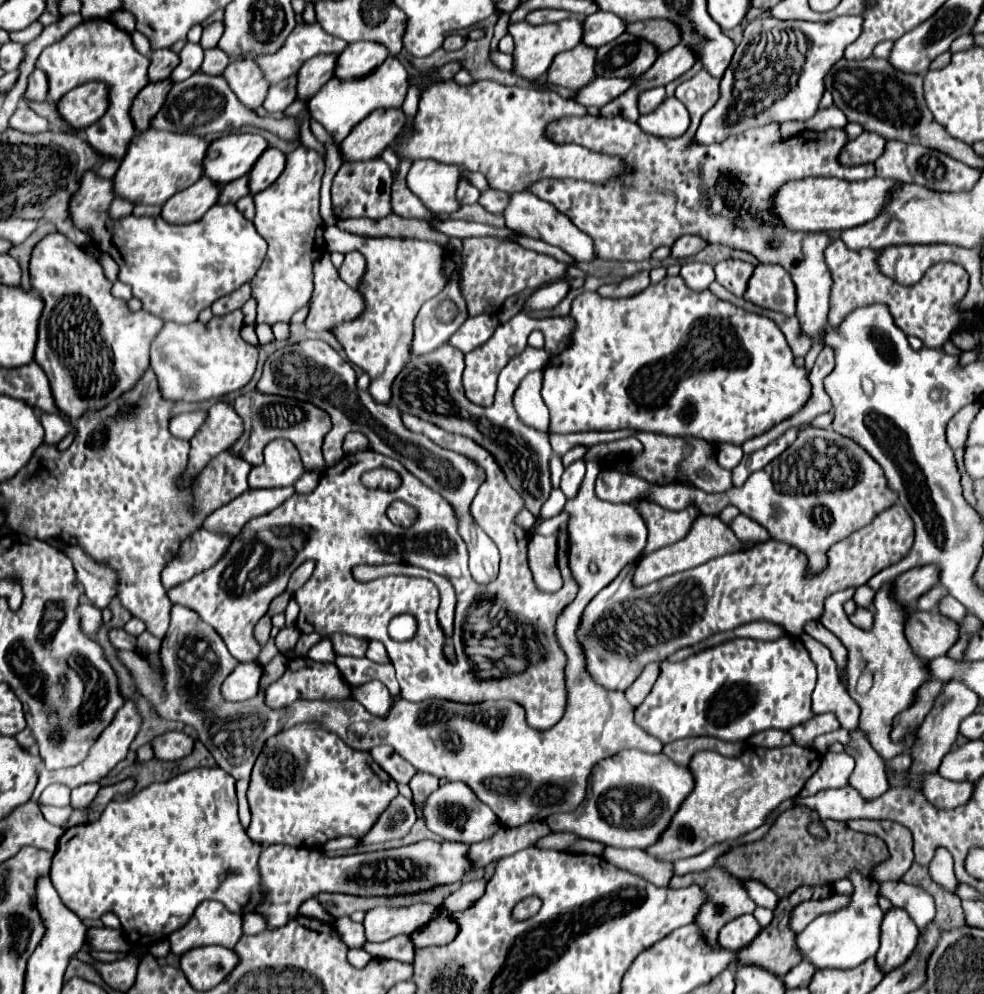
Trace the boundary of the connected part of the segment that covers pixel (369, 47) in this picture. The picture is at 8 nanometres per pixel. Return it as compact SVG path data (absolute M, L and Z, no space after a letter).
M353 42L337 58L335 78L355 80L373 72L387 58L385 46L377 42Z

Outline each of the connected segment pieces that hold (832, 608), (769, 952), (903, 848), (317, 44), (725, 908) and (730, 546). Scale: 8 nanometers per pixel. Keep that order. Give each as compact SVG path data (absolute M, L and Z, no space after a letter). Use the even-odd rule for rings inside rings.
M885 584L877 594L875 594L875 622L873 628L869 632L857 630L851 626L848 616L846 615L843 605L846 601L852 599L855 588L848 588L843 591L835 592L829 596L829 600L825 600L825 618L821 614L821 624L833 632L843 646L849 652L849 694L851 698L855 698L855 702L861 708L861 718L859 718L859 728L863 732L867 732L871 746L875 748L875 752L883 758L889 760L905 750L911 748L913 744L913 736L909 736L903 744L893 744L889 740L889 732L893 726L893 718L897 712L909 708L909 704L915 700L915 690L931 678L931 674L925 670L925 660L917 658L913 654L913 650L909 648L905 634L903 634L903 624L905 624L905 612L901 606L895 606L893 598L891 598L891 586ZM861 674L871 674L873 676L873 686L867 694L859 694L857 692L857 678Z
M801 886L797 888L793 894L785 896L779 900L777 908L775 908L775 916L771 920L769 926L765 926L757 936L755 940L747 946L747 962L737 958L739 962L737 964L747 964L747 966L761 966L769 972L773 972L775 976L785 976L797 962L801 962L801 956L797 954L797 948L795 948L795 934L789 930L789 914L791 910L803 902L803 900L819 900L819 898L827 898L833 890L829 886Z
M857 819L847 822L849 828L865 834L883 834L883 838L893 838L890 856L873 868L873 880L883 884L886 881L899 881L914 860L913 836L909 828L890 820Z
M301 22L301 24L297 24L297 28L293 28L293 32L289 34L289 40L285 40L285 44L277 52L269 54L269 56L243 54L243 58L257 62L259 68L261 68L261 72L263 72L263 76L265 76L265 80L269 84L275 84L275 82L281 82L281 80L285 80L289 76L295 76L305 60L309 60L313 56L319 56L319 54L339 54L345 46L347 46L345 40L335 38L335 36L329 36L319 24L315 24L315 22L313 24Z
M717 866L707 868L703 872L691 872L691 874L685 874L685 876L673 876L673 880L669 882L669 888L687 888L687 886L691 886L695 882L707 894L707 902L701 906L701 912L697 914L695 924L697 924L697 928L701 928L701 934L705 936L705 940L709 940L711 944L717 944L717 932L721 930L721 926L725 926L727 922L731 922L737 916L753 914L753 910L757 908L757 904L747 896L747 892L741 890L739 880L733 878L725 870L719 870Z
M701 516L693 524L687 538L683 538L681 542L675 542L671 546L665 546L661 550L653 552L653 554L641 556L639 562L637 562L633 582L637 586L651 584L655 580L661 580L661 578L669 576L669 574L677 574L677 572L685 572L685 570L691 570L695 566L701 566L701 564L705 564L705 562L709 562L717 556L723 556L723 554L729 554L729 552L739 552L739 550L749 550L749 548L753 548L753 544L755 542L739 541L731 532L731 528L719 520L719 516ZM713 546L715 546L715 554L713 554Z

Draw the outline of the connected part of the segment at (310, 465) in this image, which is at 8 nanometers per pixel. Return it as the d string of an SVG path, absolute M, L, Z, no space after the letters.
M257 390L241 394L235 400L233 408L243 418L245 432L235 442L235 446L231 450L235 454L239 454L243 460L247 460L251 466L261 464L263 448L273 438L287 438L287 440L291 440L297 446L305 470L319 470L319 472L323 472L327 468L325 458L321 454L321 444L323 444L323 436L331 430L331 416L323 408L317 408L315 404L301 402L301 400L295 400L295 398L261 394Z

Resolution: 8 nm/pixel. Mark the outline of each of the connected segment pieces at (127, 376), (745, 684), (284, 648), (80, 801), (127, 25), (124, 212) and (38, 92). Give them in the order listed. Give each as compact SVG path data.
M51 232L31 252L29 280L45 302L35 360L51 382L57 406L69 418L103 408L141 378L149 366L149 344L163 320L145 310L131 312L125 300L113 298L95 252L73 244L61 232Z
M783 636L773 642L735 638L689 656L683 662L661 662L657 682L653 684L643 704L635 708L635 724L651 736L659 738L663 744L689 736L715 736L719 740L739 742L767 728L787 732L803 722L809 722L815 716L811 708L815 680L817 666L797 636Z
M295 626L281 628L281 632L275 638L277 650L283 652L283 654L287 654L289 650L293 650L293 646L297 643L299 636L301 636L301 631L295 628Z
M83 784L83 786L75 788L73 790L73 796L71 796L71 806L73 808L83 808L83 806L91 804L93 798L97 796L99 788L101 788L99 784Z
M119 10L119 12L117 12L117 16L113 14L111 22L115 22L119 28L123 28L123 30L125 30L125 32L129 32L129 34L135 30L135 26L133 26L133 16L131 16L129 12L125 12L125 10Z
M115 198L113 204L109 206L109 216L113 216L113 220L121 220L123 216L129 216L131 212L133 212L133 204L123 198Z
M35 68L35 72L29 76L29 86L27 86L27 92L25 92L25 100L37 100L37 102L41 102L41 100L47 100L47 76L45 76L45 72L41 72L41 70L37 70Z

